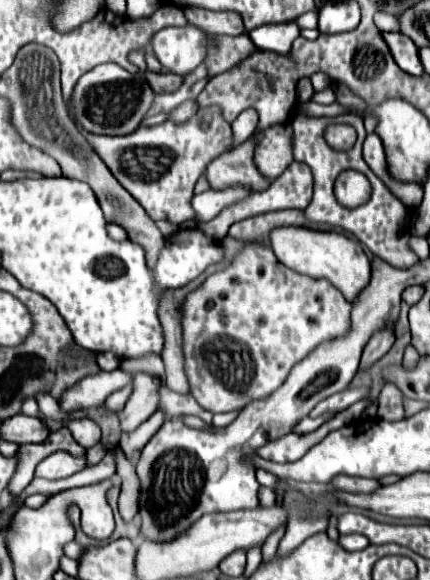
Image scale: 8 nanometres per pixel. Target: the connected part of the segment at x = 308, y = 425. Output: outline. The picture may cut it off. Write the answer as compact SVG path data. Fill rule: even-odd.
M325 413L323 414L323 416L319 416L319 418L315 418L315 420L313 420L313 418L303 418L303 420L301 420L301 434L305 434L305 432L309 434L309 432L313 432L313 430L317 430L317 428L319 428L321 424L325 424L327 420L331 420L333 416L335 416L335 414Z

